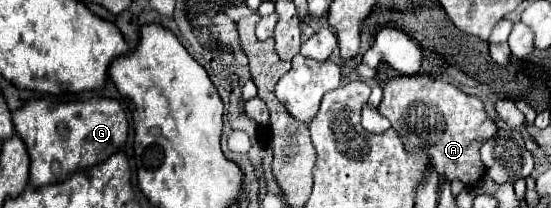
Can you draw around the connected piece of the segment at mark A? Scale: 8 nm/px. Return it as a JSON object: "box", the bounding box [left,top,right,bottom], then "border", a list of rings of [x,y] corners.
{"box":[378,73,498,187],"border":[[[426,73],[386,79],[382,89],[384,99],[378,111],[392,123],[404,147],[410,151],[426,151],[442,177],[450,181],[460,179],[466,187],[476,185],[484,175],[478,149],[498,131],[494,121],[486,115],[482,99],[466,95],[452,83],[432,79]]]}

